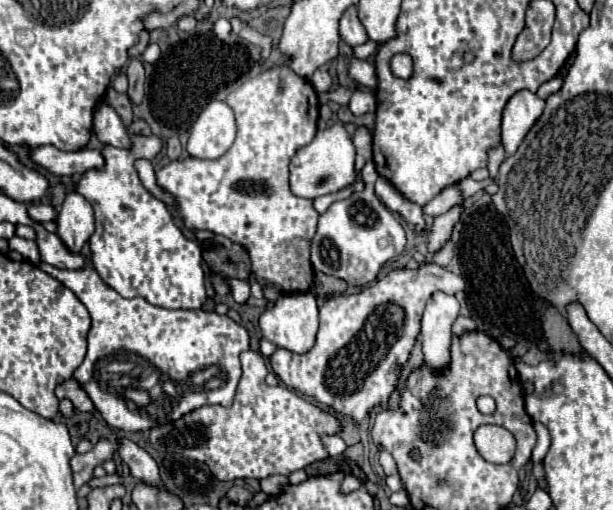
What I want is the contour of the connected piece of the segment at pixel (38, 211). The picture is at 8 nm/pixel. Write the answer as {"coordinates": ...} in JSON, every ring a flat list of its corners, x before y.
{"coordinates":[[32,204,28,206,28,210,30,210,30,216,38,222,50,222,58,218,58,210,52,204]]}

